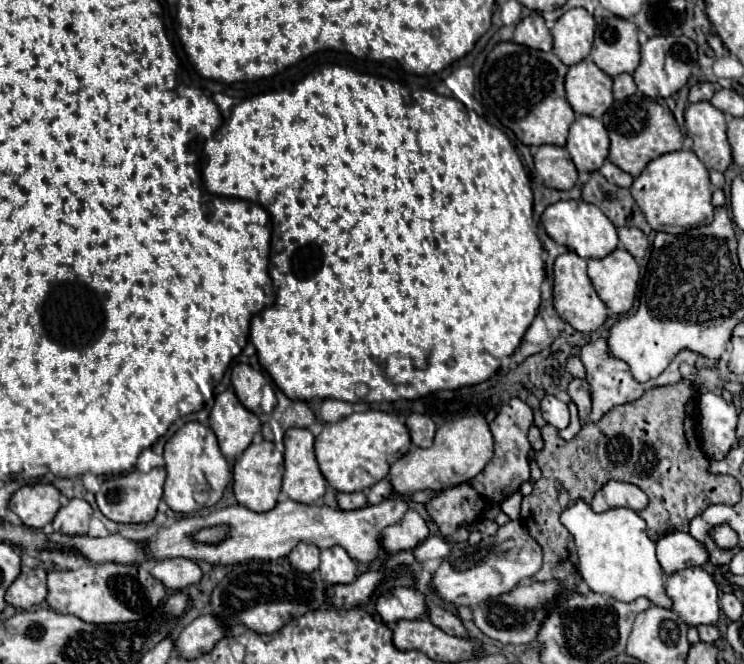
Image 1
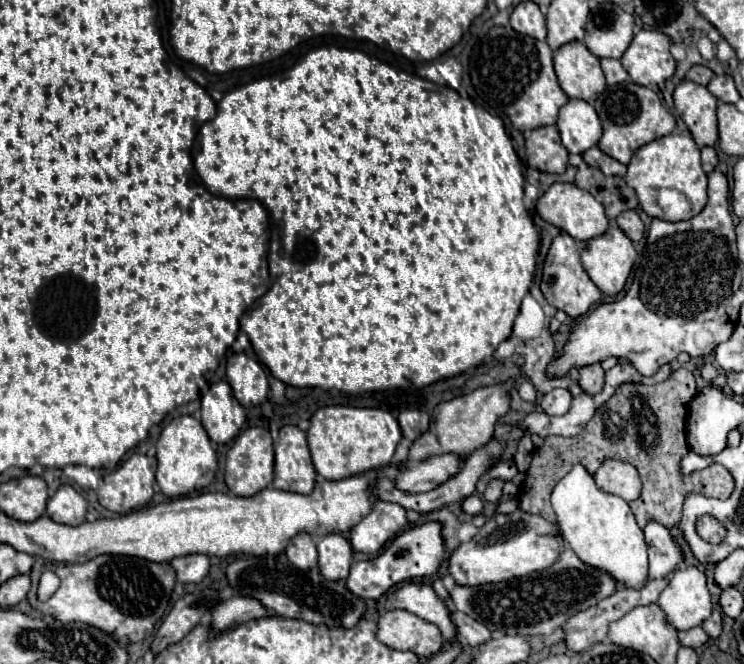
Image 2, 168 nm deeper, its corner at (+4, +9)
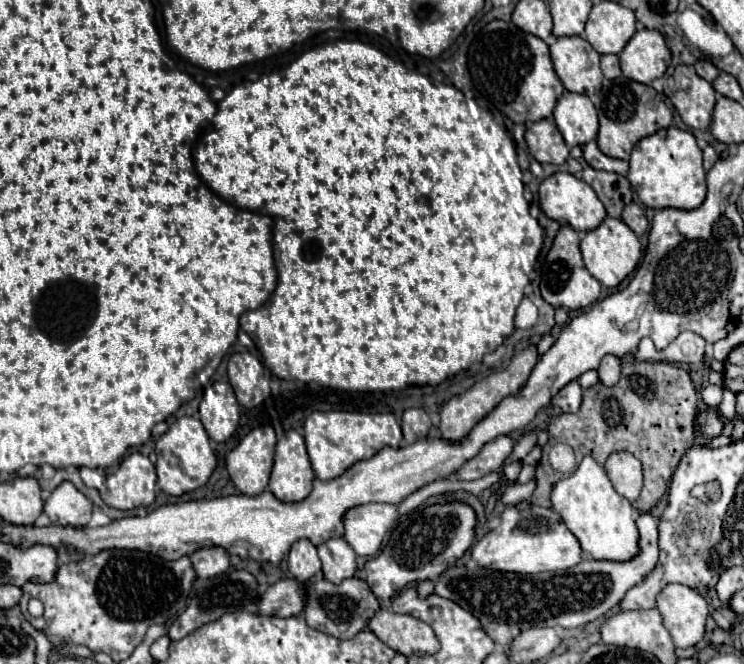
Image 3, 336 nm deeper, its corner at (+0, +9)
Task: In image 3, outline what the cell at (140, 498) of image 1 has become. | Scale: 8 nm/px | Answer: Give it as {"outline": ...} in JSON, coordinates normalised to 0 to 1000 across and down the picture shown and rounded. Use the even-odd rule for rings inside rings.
{"outline":[[[176,682],[165,691],[160,706],[141,721],[136,752],[141,761],[176,770],[187,761],[203,761],[208,755],[208,700],[190,682]]]}

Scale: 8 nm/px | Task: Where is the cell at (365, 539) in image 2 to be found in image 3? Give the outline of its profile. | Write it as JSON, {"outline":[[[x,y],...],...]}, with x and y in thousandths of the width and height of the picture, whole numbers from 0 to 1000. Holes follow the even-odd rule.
{"outline":[[[493,758],[464,773],[464,815],[480,836],[501,839],[512,827],[515,809],[536,782],[536,767],[520,758]]]}

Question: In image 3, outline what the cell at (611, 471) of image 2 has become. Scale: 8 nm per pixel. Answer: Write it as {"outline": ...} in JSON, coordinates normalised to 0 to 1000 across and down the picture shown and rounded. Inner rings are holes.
{"outline":[[[824,682],[813,694],[813,712],[821,721],[829,742],[843,748],[848,758],[862,745],[864,736],[864,703],[848,682]]]}

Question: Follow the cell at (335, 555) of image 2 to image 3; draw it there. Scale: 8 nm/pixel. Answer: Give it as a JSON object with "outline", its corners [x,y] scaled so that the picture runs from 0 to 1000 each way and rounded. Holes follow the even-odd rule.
{"outline":[[[442,812],[429,824],[429,842],[434,848],[434,866],[445,878],[458,878],[466,869],[477,866],[480,836],[472,830],[472,821],[464,812]]]}

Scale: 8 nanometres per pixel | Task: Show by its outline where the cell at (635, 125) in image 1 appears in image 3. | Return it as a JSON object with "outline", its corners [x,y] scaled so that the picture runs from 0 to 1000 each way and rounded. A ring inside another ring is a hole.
{"outline":[[[832,116],[824,122],[810,122],[810,131],[805,143],[797,149],[802,170],[805,170],[805,200],[802,200],[802,218],[805,224],[819,233],[843,242],[848,221],[864,209],[878,203],[886,194],[894,194],[902,188],[902,164],[894,152],[897,146],[891,140],[883,140],[878,131],[848,122],[843,116]]]}

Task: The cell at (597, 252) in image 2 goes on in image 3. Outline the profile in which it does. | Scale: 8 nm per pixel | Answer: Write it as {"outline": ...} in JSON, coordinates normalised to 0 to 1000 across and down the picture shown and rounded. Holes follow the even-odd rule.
{"outline":[[[816,327],[802,345],[781,354],[781,384],[784,384],[789,408],[808,429],[813,429],[816,435],[824,435],[853,408],[853,402],[862,390],[862,366],[859,366],[856,354],[835,330]]]}

